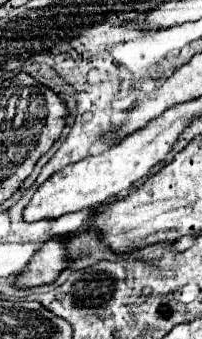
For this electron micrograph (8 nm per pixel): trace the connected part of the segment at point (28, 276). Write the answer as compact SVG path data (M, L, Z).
M51 238L43 244L39 252L33 254L25 272L17 278L19 288L31 288L39 284L51 284L59 276L59 272L67 268L67 254L59 244L59 238Z

